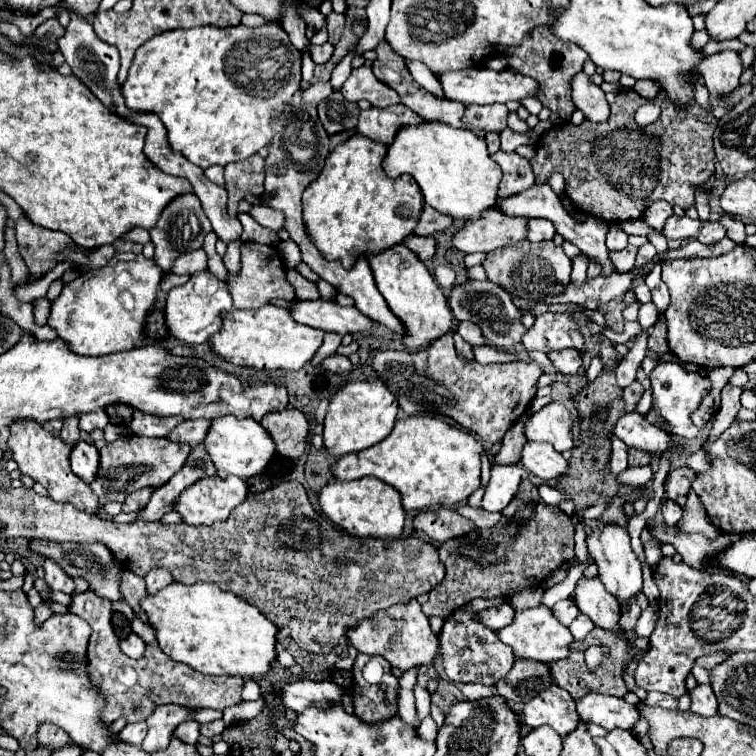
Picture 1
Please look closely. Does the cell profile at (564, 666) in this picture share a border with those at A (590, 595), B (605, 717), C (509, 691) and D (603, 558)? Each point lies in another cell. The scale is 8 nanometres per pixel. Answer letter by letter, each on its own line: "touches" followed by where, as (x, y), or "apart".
A: touches (607, 629)
B: touches (600, 693)
C: touches (551, 673)
D: apart

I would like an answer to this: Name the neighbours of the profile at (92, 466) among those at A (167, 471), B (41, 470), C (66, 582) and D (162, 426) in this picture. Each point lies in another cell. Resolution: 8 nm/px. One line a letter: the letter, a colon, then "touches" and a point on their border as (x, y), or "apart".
A: touches (98, 468)
B: touches (73, 471)
C: apart
D: apart

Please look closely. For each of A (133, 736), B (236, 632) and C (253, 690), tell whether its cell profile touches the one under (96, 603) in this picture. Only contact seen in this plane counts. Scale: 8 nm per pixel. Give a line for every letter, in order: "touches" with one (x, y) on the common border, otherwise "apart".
A: touches (136, 721)
B: touches (193, 667)
C: touches (241, 689)

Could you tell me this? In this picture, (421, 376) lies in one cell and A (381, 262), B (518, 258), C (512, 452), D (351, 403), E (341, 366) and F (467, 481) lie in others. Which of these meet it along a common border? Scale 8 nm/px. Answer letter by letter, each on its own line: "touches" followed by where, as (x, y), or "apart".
A: touches (428, 344)
B: apart
C: touches (511, 426)
D: touches (392, 393)
E: apart
F: touches (420, 414)

